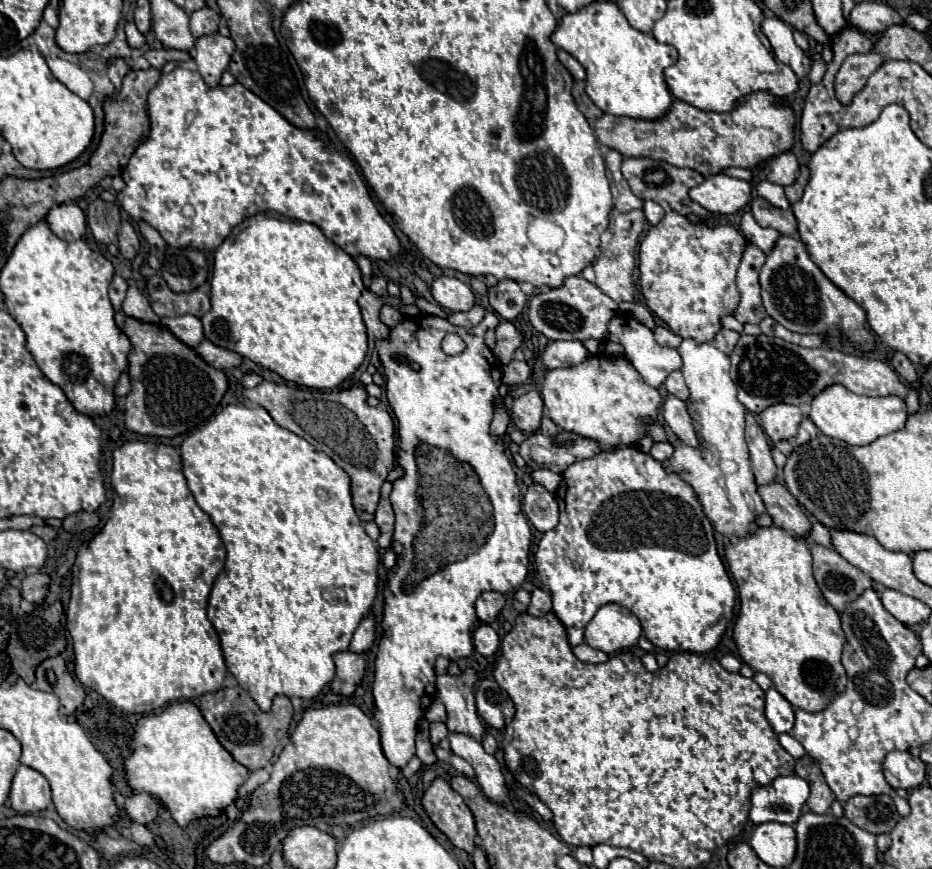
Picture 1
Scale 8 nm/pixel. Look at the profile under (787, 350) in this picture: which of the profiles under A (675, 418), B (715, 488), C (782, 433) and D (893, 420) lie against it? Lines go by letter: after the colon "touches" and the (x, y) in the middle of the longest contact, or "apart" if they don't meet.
A: apart
B: touches (735, 384)
C: touches (778, 403)
D: touches (853, 393)

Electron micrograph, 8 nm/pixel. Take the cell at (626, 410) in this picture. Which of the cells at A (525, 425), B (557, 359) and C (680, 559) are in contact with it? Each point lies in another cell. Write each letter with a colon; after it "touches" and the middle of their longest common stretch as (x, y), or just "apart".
A: touches (541, 399)
B: touches (570, 365)
C: touches (618, 447)

